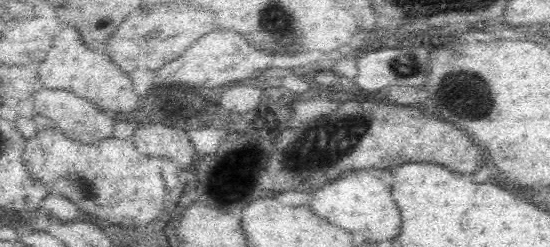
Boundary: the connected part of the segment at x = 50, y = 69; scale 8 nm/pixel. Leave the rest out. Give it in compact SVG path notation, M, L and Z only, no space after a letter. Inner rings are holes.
M65 28L55 36L53 48L41 64L39 80L47 88L69 90L81 98L93 100L101 108L113 108L115 112L133 112L139 106L139 96L135 96L131 78L123 70L119 70L119 66L111 62L105 52L99 54L95 50L89 50L79 38L77 28Z

